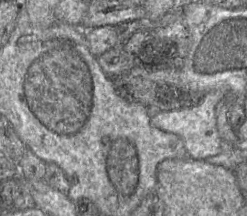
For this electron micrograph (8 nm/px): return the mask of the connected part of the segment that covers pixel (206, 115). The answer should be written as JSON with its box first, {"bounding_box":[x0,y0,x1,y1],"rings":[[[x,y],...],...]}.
{"bounding_box":[151,90,226,159],"rings":[[[221,90],[210,91],[192,107],[161,111],[151,118],[151,124],[162,131],[178,135],[183,141],[188,157],[205,159],[217,155],[220,152],[221,138],[216,127],[215,109],[226,94]]]}

